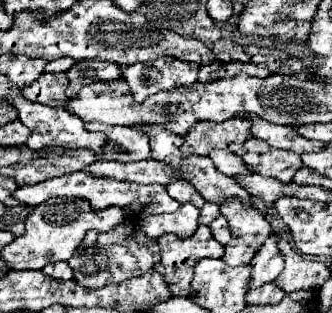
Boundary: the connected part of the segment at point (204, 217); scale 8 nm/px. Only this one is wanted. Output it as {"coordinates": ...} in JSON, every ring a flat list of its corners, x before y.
{"coordinates":[[206,202,204,206,202,206,202,210,200,210,200,218,198,218,198,222,200,224,210,224,212,220,216,220,220,216,220,206,218,204,210,204,210,202]]}

